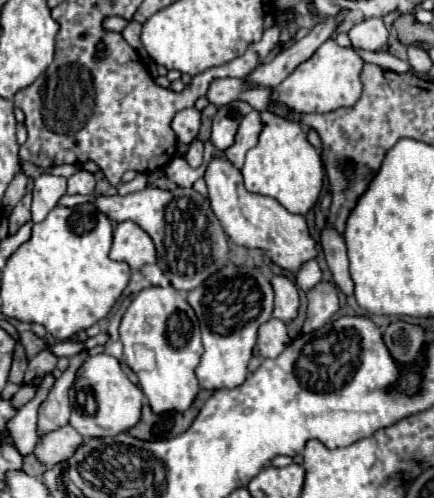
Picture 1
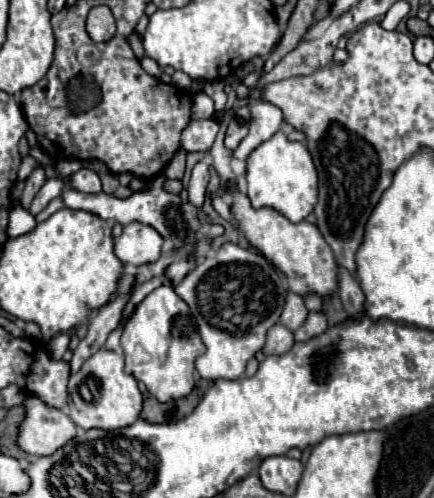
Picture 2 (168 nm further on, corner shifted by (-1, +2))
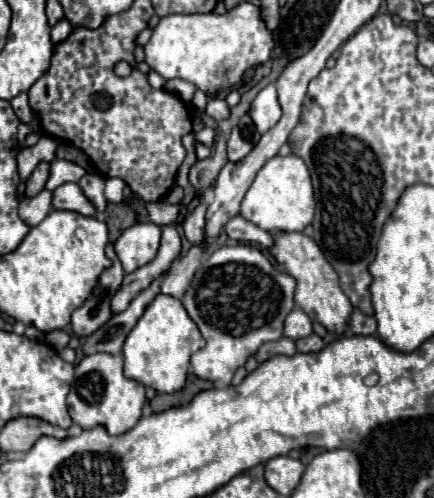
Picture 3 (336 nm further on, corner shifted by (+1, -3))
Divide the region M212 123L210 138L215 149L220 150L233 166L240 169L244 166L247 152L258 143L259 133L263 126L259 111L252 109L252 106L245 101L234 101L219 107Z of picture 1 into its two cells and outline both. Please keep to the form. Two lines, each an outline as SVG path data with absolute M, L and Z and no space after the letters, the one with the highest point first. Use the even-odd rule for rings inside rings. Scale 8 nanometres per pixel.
M234 101L217 109L210 137L216 150L223 152L233 145L240 122L249 111L252 111L252 106L245 101Z
M252 109L240 122L236 131L236 138L233 145L226 148L222 153L227 160L240 169L244 166L245 157L251 148L258 143L263 123L260 120L259 111Z

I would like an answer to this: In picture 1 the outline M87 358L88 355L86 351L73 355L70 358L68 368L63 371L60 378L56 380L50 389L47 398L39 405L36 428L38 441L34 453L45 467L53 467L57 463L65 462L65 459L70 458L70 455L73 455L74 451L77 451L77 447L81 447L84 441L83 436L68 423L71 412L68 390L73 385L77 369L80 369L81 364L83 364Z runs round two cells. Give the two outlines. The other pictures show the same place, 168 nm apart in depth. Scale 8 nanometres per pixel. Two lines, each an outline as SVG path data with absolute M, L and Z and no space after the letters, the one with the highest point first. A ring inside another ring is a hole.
M86 351L73 355L68 368L63 371L50 389L47 398L39 405L36 428L38 439L68 424L71 412L68 390L73 385L77 369L80 369L87 358Z
M68 423L38 439L34 453L45 467L53 467L70 458L83 441L83 436Z

